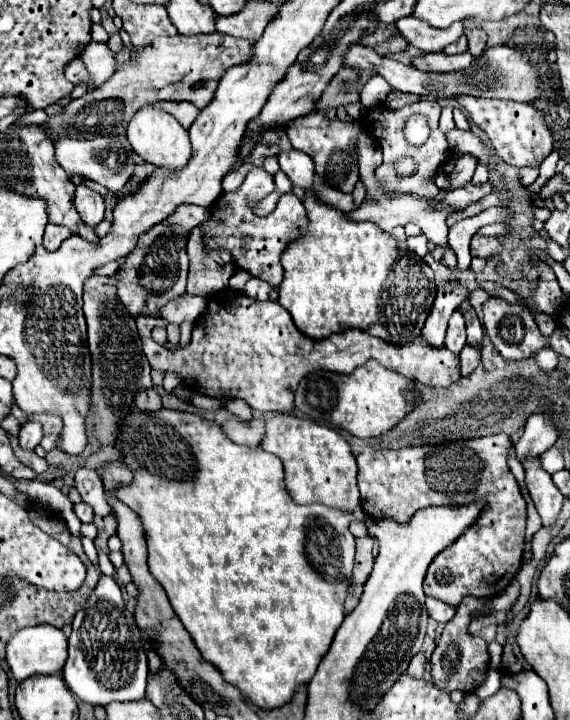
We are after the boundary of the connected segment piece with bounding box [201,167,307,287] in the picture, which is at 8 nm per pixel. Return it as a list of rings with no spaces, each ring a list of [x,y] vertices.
[[[253,167],[237,191],[223,193],[213,203],[211,215],[201,225],[201,231],[207,249],[225,249],[227,253],[231,253],[239,269],[245,269],[253,277],[263,279],[273,287],[279,287],[279,283],[283,281],[283,267],[279,263],[279,255],[291,241],[295,241],[299,235],[305,233],[307,221],[305,221],[305,207],[302,201],[292,192],[290,192],[290,203],[279,205],[265,219],[257,217],[249,207],[253,205],[253,201],[261,201],[271,191],[275,191],[273,175],[265,173],[263,167]]]

